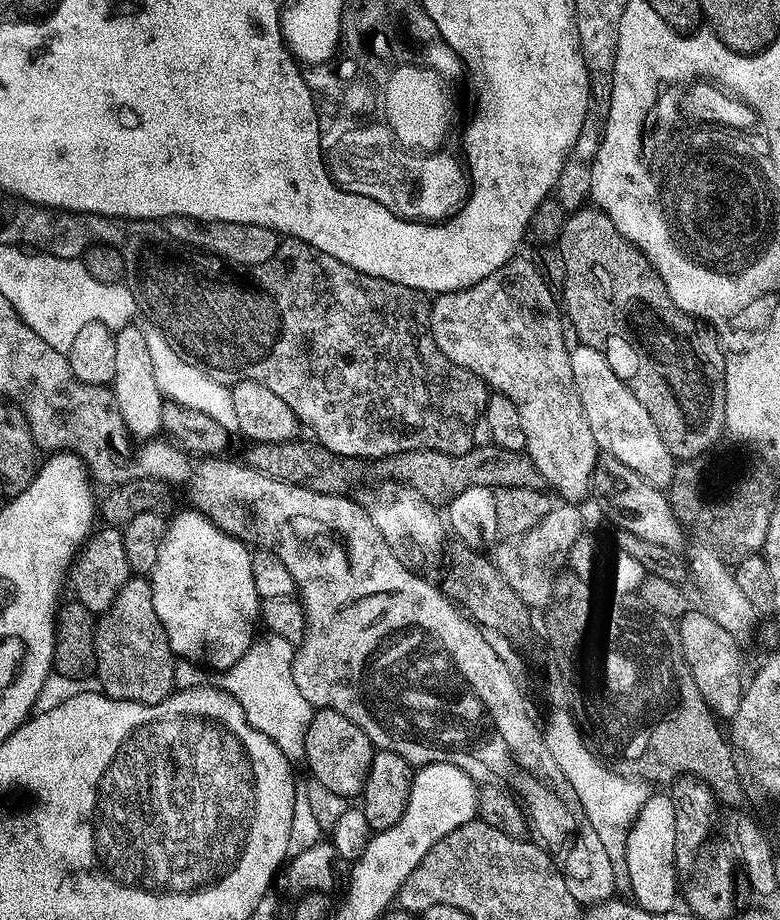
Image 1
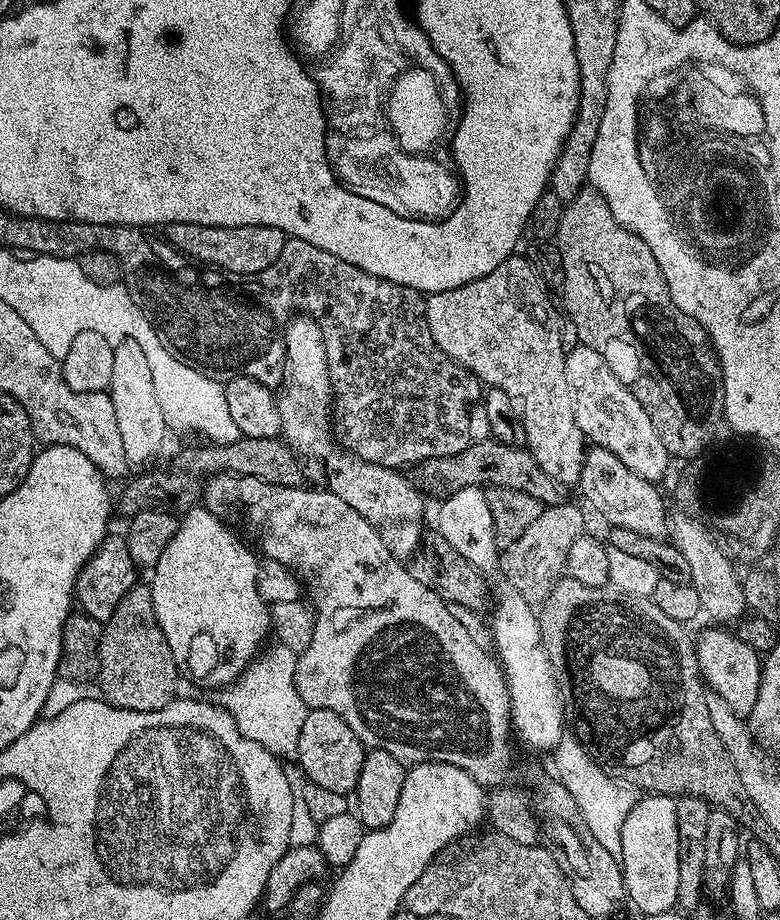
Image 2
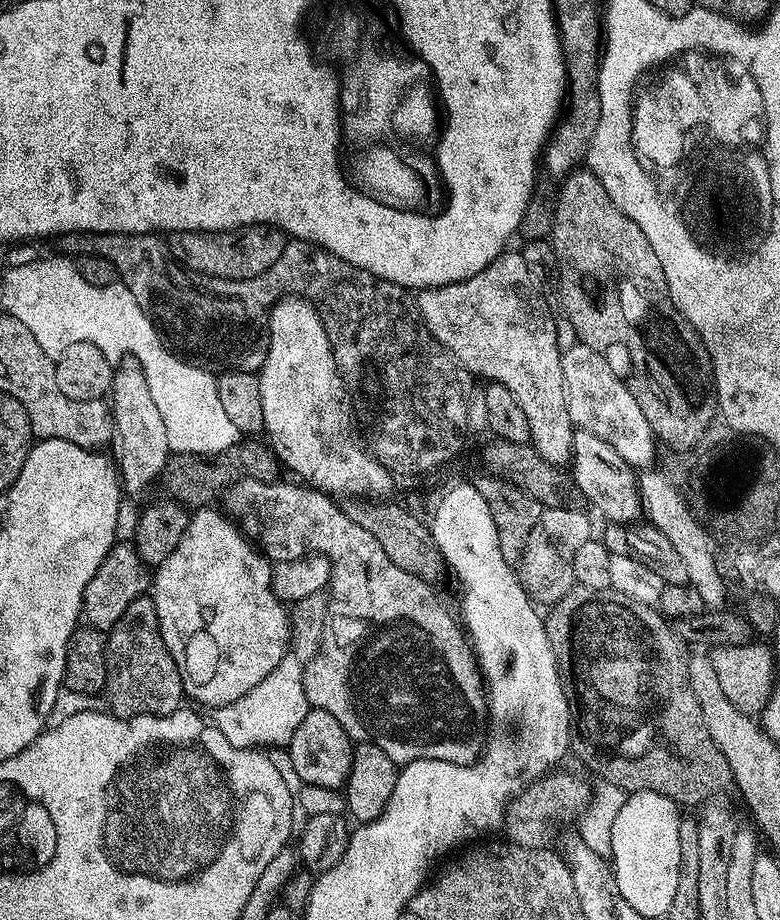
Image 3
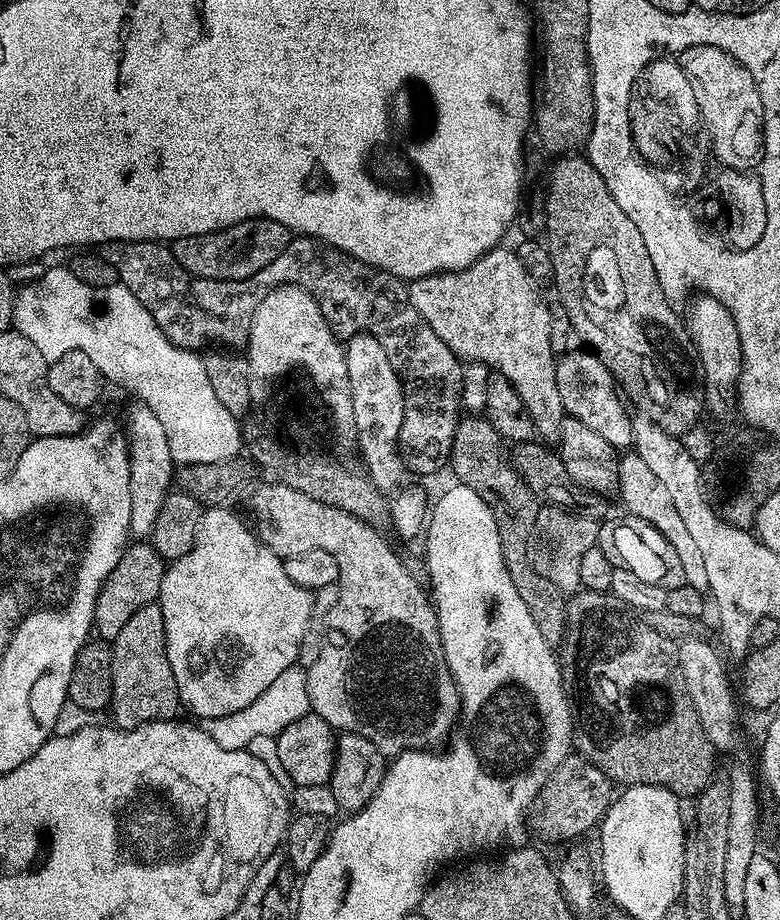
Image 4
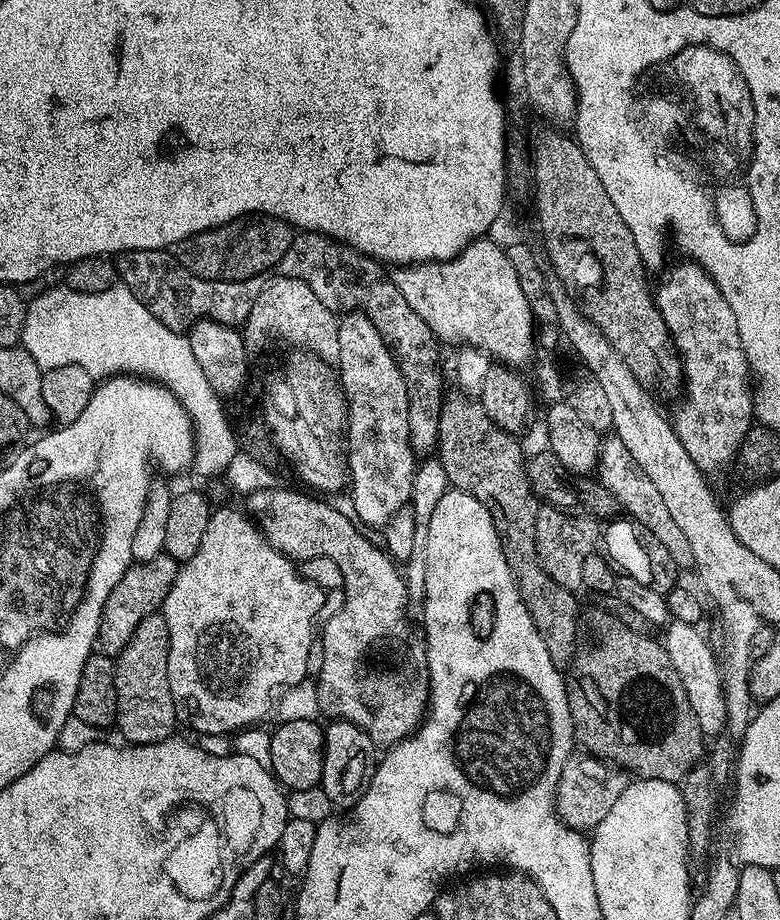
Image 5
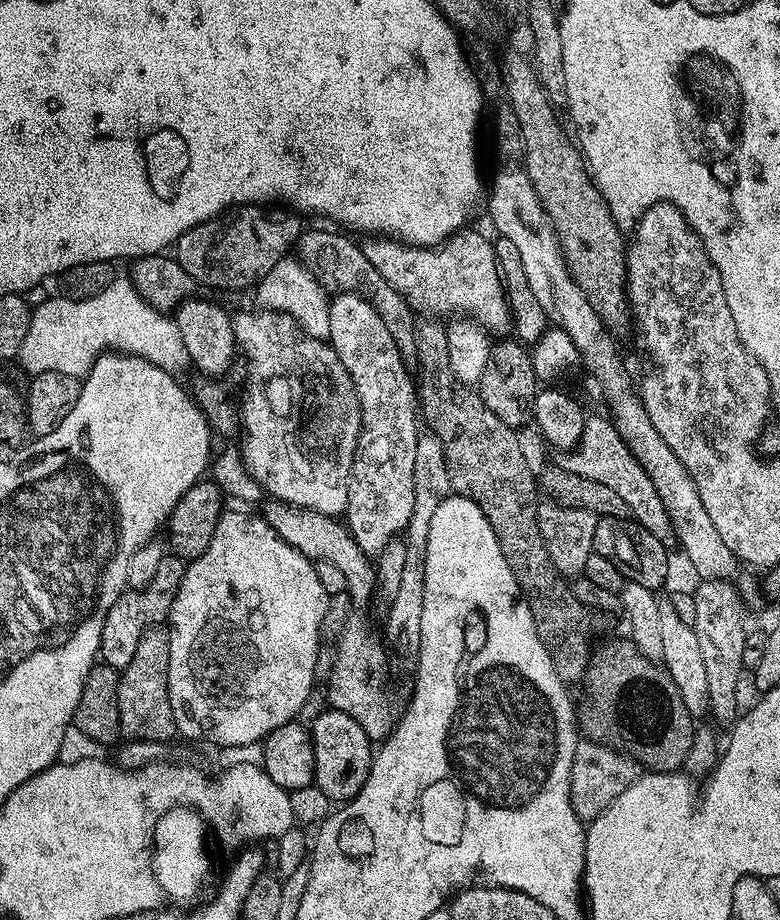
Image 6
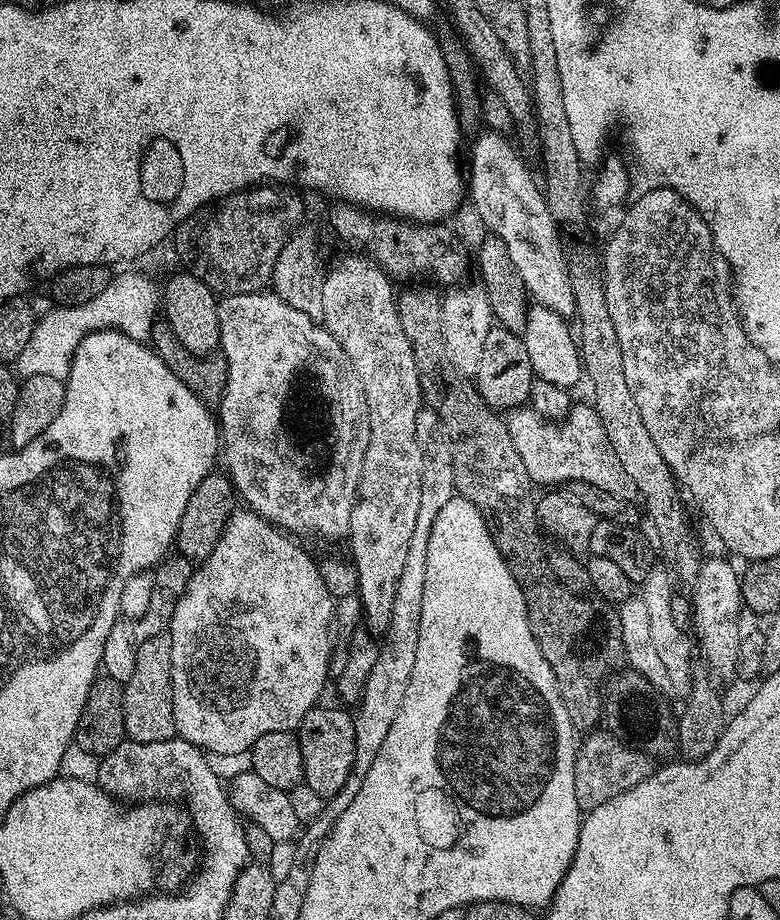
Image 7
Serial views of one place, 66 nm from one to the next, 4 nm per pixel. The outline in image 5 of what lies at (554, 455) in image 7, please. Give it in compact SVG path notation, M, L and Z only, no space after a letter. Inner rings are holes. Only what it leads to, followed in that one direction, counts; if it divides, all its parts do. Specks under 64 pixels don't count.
M608 434L601 439L600 460L596 464L595 475L600 484L606 486L606 490L610 490L610 494L614 494L621 509L628 513L631 519L646 526L646 530L650 530L650 534L654 534L654 538L658 538L658 542L662 542L662 546L666 546L666 550L670 550L670 558L674 558L677 566L692 564L692 551L690 542L686 542L686 534L682 534L682 529L674 523L670 509L666 507L666 502L662 502L662 494L658 494L654 482L650 482L650 478L646 478L646 470L642 470L642 466L638 466L638 462L634 462L634 457L630 455L630 450L626 450L622 438Z

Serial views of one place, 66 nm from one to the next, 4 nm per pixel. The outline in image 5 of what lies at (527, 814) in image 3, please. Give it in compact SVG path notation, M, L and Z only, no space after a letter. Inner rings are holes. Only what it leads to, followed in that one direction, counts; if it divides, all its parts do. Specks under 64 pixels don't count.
M573 750L562 766L562 778L556 787L556 813L570 828L585 834L591 833L602 822L606 810L618 802L622 790L630 782L629 773L583 750Z

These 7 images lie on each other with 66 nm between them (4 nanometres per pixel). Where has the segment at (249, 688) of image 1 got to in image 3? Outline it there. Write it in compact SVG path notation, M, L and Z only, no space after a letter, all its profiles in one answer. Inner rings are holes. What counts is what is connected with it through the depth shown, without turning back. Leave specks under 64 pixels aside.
M289 654L258 682L258 686L254 686L254 690L238 698L238 702L219 709L217 716L220 717L215 717L214 723L230 746L273 750L287 746L290 738L294 738L294 730L298 730L302 718L306 718L309 707L304 689L304 664Z

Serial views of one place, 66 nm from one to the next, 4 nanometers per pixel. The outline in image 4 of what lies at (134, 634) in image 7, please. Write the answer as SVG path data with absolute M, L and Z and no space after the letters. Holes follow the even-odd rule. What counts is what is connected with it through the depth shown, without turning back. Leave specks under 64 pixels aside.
M129 543L122 558L118 558L118 566L110 570L96 599L92 623L95 635L99 639L111 642L114 638L118 638L118 633L122 630L122 626L126 626L126 621L134 615L134 610L142 610L142 606L157 603L165 567L165 560L154 551L151 543Z

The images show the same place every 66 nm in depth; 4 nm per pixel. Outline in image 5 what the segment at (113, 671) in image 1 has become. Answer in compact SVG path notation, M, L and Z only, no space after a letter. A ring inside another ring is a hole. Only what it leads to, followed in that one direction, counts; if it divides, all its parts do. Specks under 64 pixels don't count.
M163 614L147 616L138 622L134 638L116 660L116 689L118 690L118 710L115 727L125 736L129 745L153 744L167 740L173 735L172 727L177 727L176 707L170 694L170 630Z

